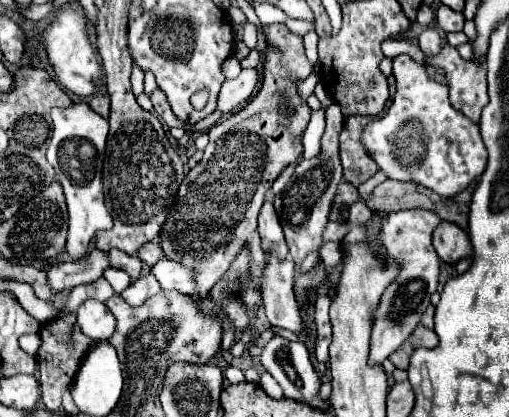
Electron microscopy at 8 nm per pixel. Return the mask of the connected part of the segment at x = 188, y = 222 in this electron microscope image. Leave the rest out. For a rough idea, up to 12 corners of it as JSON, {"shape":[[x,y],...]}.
{"shape":[[263,28],[263,86],[209,130],[159,232],[195,270],[227,272],[275,178],[303,152],[313,72],[301,36]]}

